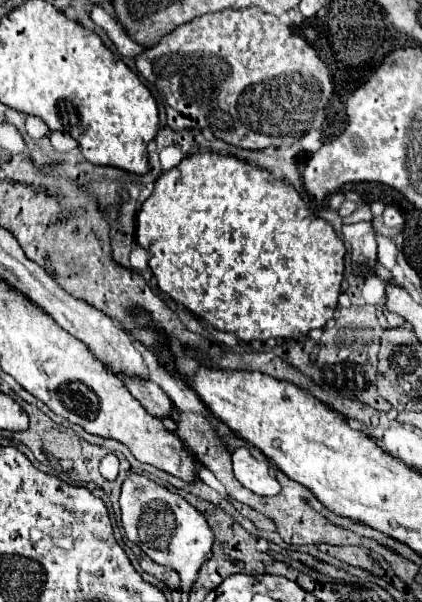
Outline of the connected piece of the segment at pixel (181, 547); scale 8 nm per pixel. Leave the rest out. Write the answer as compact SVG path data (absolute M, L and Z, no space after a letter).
M129 475L123 481L119 504L123 527L129 541L137 543L155 563L171 569L185 567L185 579L197 579L199 567L213 555L213 529L205 515L187 503L181 495L157 485L145 475Z

